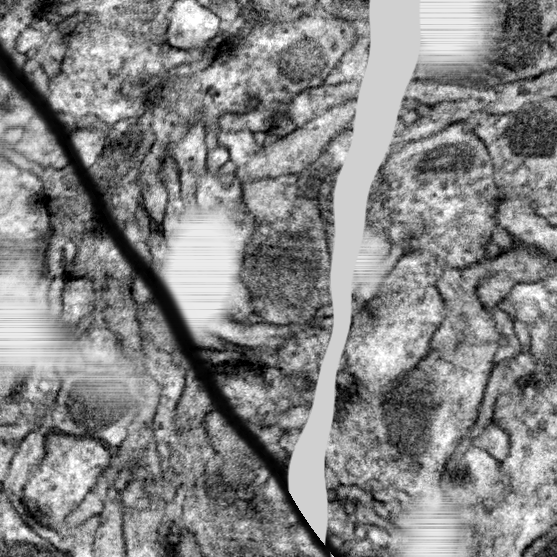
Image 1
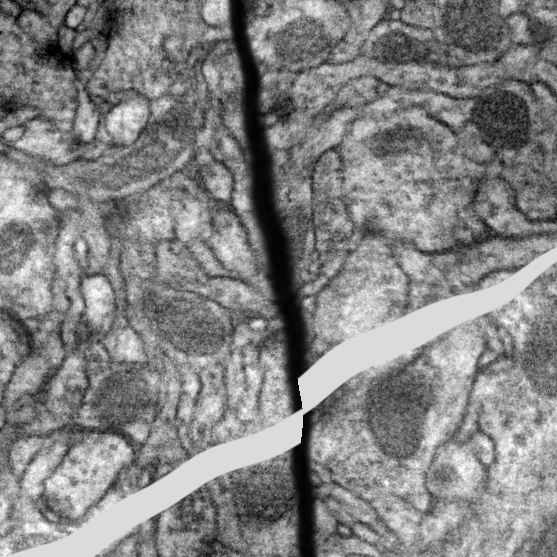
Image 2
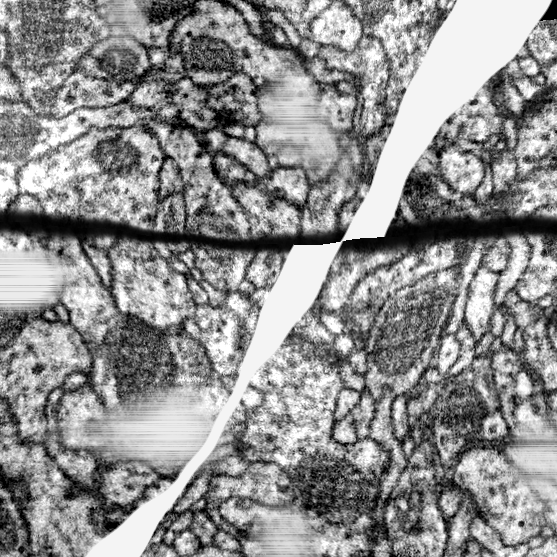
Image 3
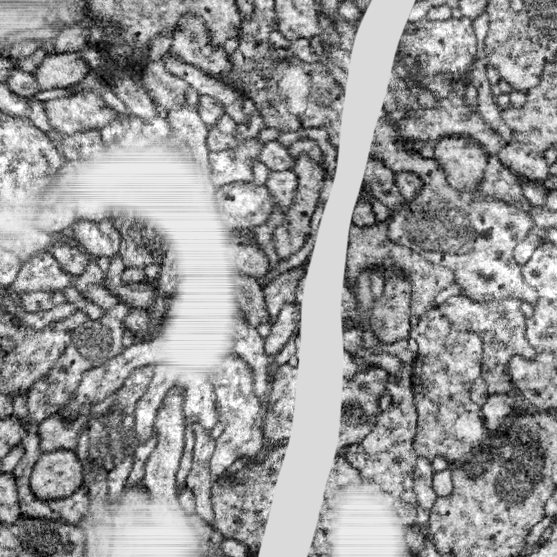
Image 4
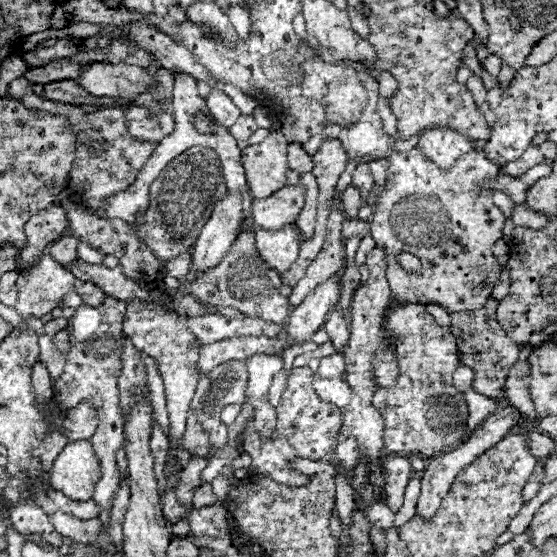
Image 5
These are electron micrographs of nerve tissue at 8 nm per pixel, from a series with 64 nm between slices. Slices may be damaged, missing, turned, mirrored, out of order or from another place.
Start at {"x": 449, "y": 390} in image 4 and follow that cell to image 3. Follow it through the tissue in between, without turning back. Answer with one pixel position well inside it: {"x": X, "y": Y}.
{"x": 470, "y": 406}

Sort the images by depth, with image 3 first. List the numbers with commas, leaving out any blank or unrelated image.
3, 2, 1, 5, 4

